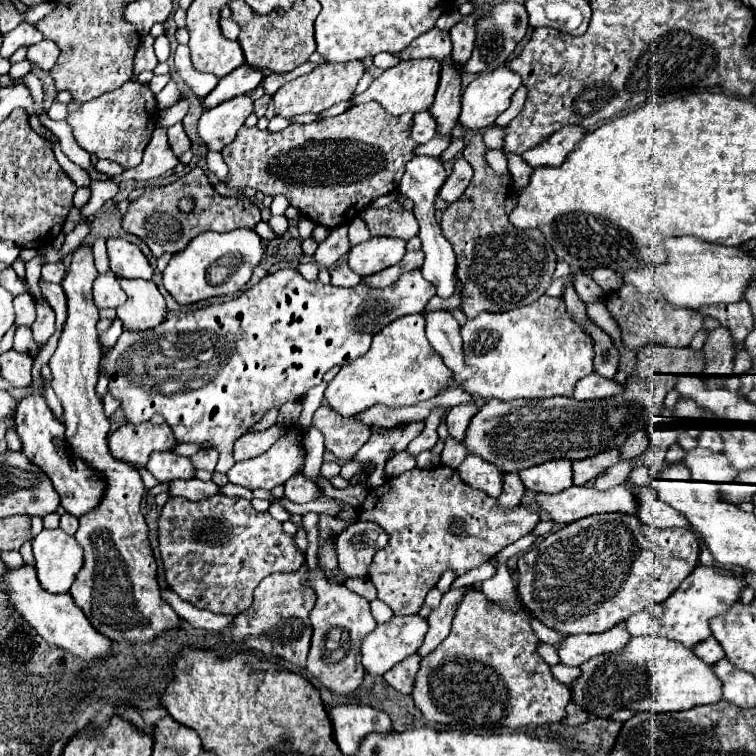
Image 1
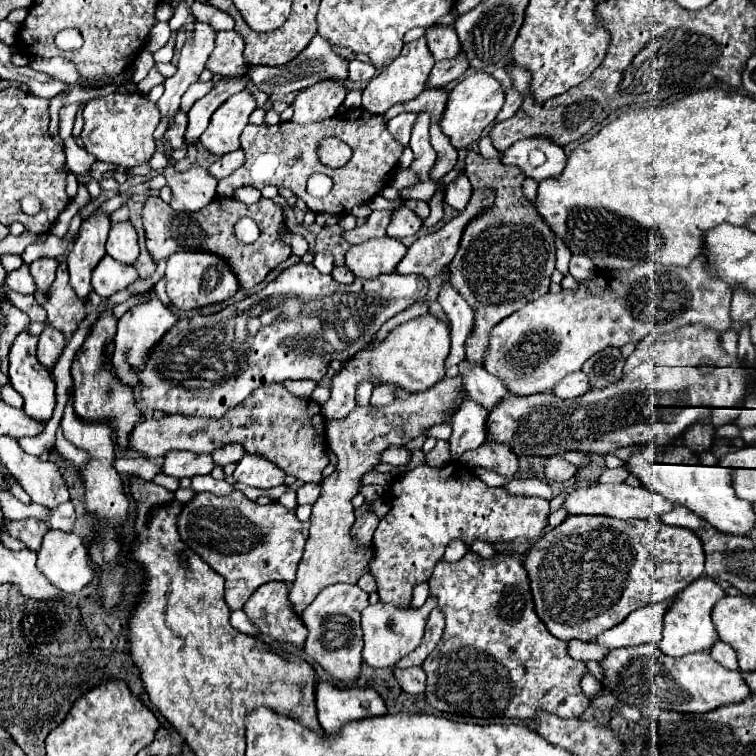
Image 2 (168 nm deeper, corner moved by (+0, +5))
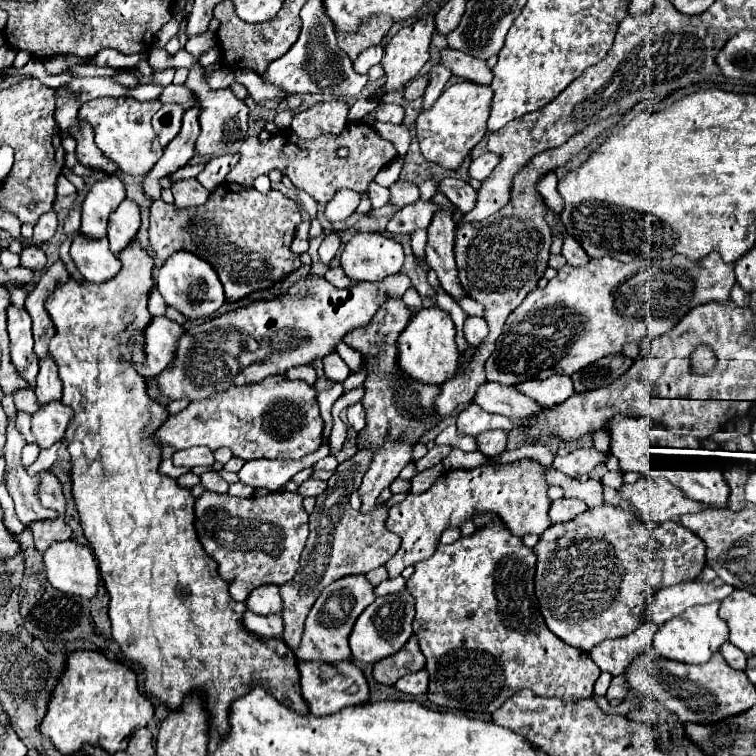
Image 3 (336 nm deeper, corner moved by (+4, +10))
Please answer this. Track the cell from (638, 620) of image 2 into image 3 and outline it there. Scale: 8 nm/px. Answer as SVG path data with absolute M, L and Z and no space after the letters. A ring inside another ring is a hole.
M718 577L714 581L686 581L680 585L670 585L660 589L650 605L650 619L656 621L658 625L666 623L670 617L680 615L684 609L692 605L706 605L714 601L722 601L734 591L732 585L726 585Z

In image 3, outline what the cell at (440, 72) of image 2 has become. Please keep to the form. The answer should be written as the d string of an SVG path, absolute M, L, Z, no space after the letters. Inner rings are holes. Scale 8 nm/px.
M426 75L426 77L418 77L418 79L414 79L414 81L406 87L406 91L404 91L404 99L406 99L406 101L414 101L414 99L418 99L418 97L424 93L426 85L428 85L428 75Z

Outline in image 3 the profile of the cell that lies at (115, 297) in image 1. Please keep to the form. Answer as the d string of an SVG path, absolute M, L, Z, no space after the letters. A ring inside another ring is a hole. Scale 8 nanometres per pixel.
M80 231L72 239L70 255L80 269L82 277L92 283L102 283L120 271L118 257L108 249L108 239L102 237L100 241L88 241L86 237L80 237Z

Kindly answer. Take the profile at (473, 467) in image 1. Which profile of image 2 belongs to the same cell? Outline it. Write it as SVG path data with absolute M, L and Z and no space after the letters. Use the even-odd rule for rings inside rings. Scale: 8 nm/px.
M532 478L532 480L512 480L510 484L504 486L504 490L512 496L533 496L538 498L552 498L552 490L546 482Z

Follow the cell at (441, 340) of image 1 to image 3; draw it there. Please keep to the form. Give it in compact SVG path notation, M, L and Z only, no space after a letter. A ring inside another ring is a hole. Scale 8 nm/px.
M498 383L480 385L474 401L490 413L500 413L504 417L510 417L518 425L526 423L528 419L536 417L542 411L542 407L530 397L518 393L514 387L504 387Z

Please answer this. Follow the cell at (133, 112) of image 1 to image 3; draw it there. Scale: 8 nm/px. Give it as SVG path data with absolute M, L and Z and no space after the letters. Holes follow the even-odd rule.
M102 97L102 99L92 99L88 103L82 103L78 109L78 117L94 127L98 149L108 159L112 159L120 167L120 171L138 177L138 175L146 175L162 155L162 145L156 141L156 133L150 125L152 115L160 107L162 107L160 101Z

